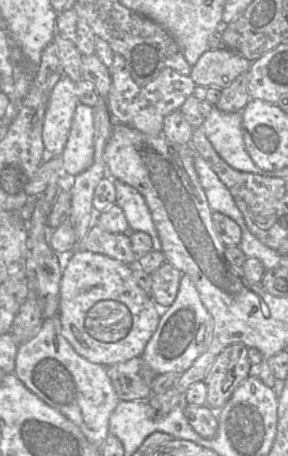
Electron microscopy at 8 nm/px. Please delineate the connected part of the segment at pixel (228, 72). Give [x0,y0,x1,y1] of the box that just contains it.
[190,47,248,89]

